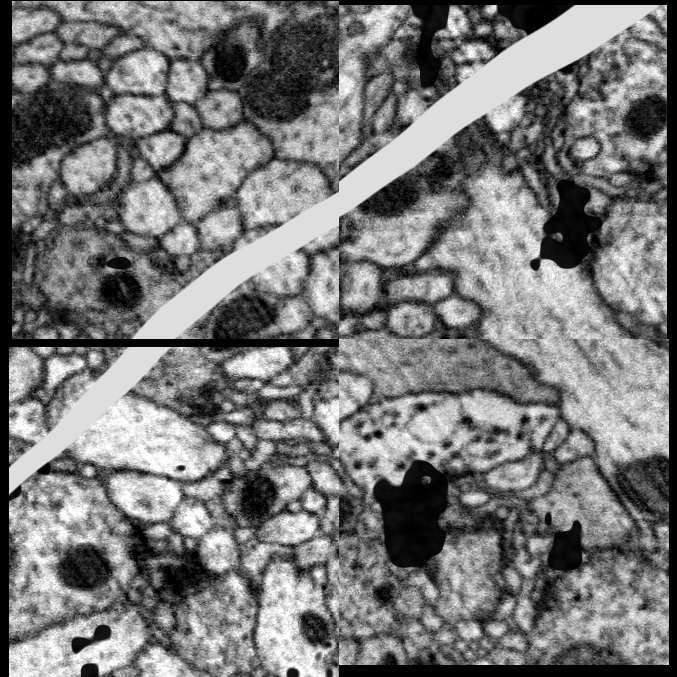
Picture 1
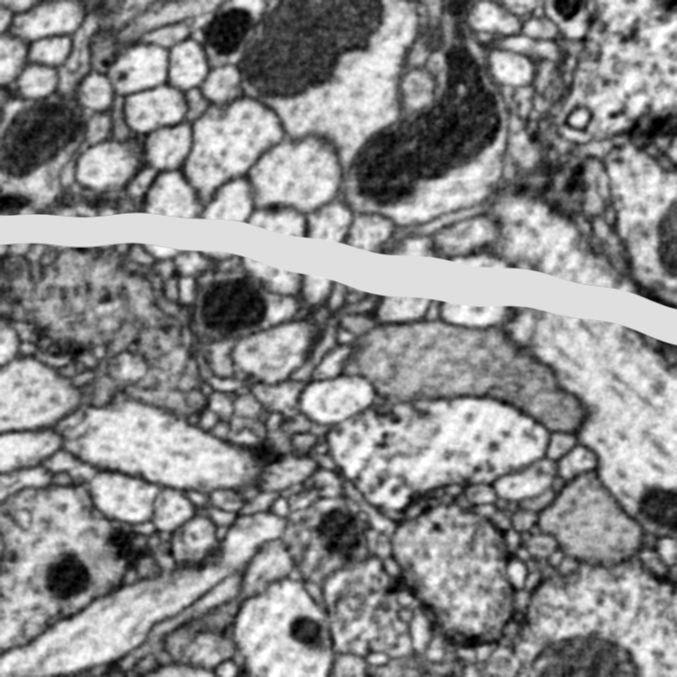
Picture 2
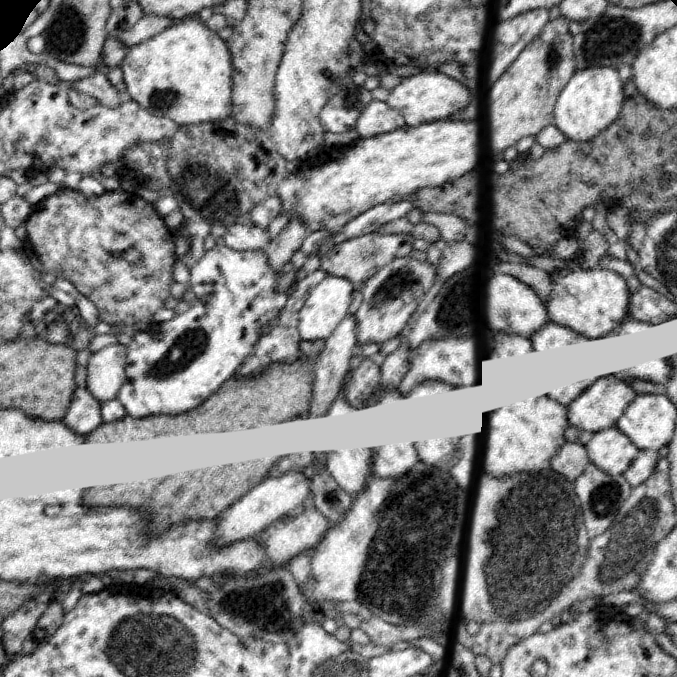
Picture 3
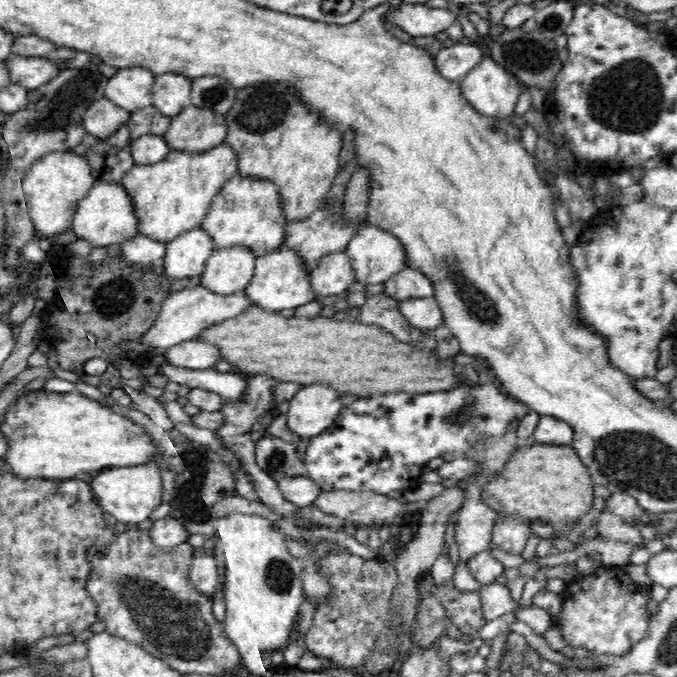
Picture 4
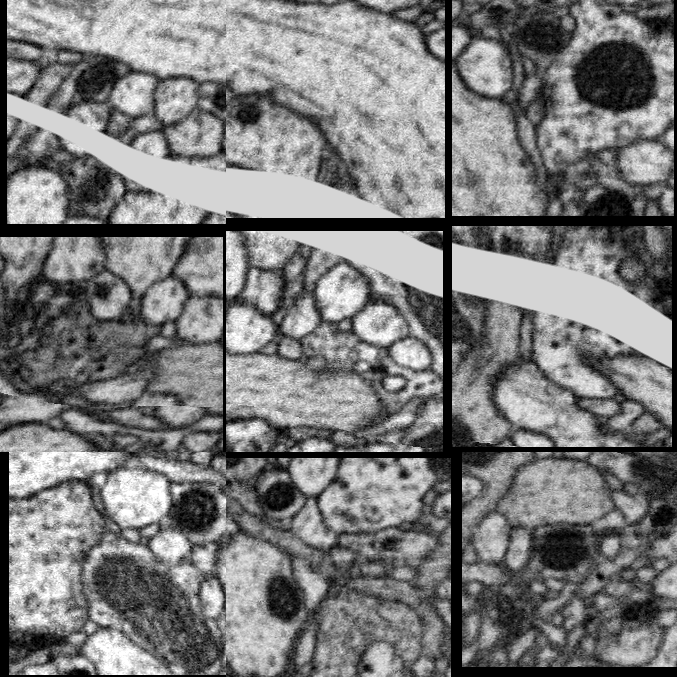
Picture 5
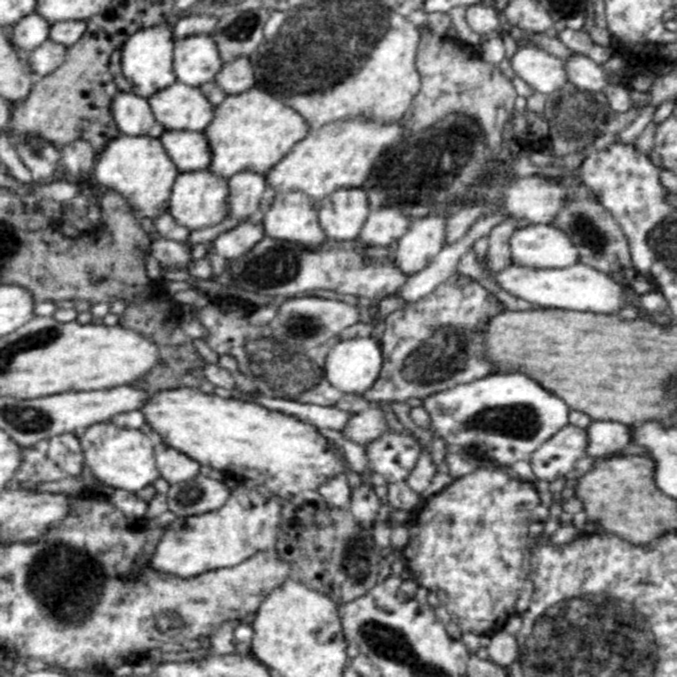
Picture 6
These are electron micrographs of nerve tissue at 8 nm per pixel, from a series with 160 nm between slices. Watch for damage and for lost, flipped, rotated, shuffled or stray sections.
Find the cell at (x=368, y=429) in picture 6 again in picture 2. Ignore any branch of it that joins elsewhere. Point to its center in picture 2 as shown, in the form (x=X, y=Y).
(x=288, y=472)

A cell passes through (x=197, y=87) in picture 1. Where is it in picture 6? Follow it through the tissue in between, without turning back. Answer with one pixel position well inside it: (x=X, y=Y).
(x=197, y=60)

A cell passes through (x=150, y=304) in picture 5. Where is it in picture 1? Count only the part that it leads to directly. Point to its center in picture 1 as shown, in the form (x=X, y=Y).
(x=221, y=228)

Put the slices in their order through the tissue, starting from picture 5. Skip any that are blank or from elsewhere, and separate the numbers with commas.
5, 4, 1, 2, 3, 6

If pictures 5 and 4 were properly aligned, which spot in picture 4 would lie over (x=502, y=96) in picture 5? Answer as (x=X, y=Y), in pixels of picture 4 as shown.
(x=502, y=119)

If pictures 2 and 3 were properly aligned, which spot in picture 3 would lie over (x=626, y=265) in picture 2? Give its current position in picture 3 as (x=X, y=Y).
(x=179, y=589)

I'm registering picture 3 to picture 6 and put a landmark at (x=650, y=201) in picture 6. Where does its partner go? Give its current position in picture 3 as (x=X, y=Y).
(x=216, y=667)

